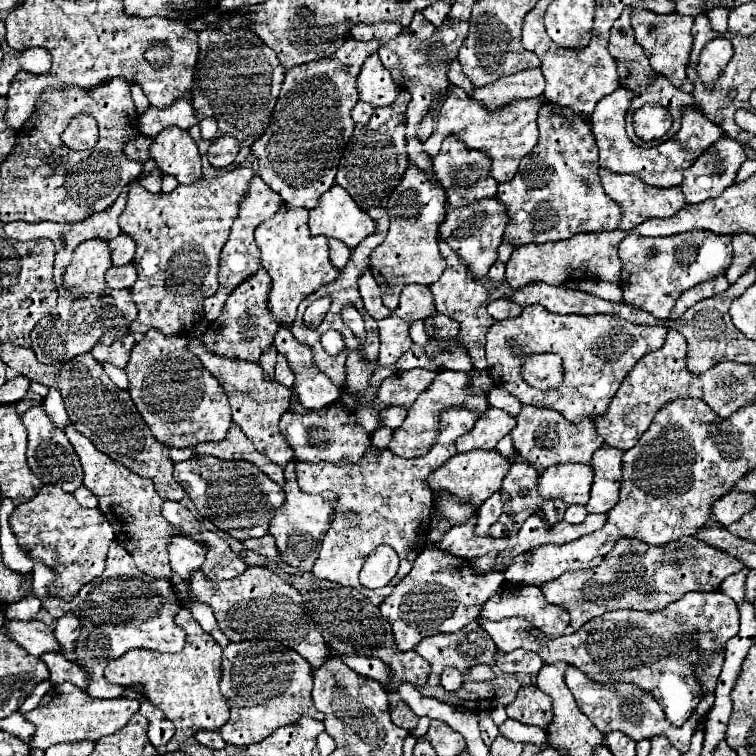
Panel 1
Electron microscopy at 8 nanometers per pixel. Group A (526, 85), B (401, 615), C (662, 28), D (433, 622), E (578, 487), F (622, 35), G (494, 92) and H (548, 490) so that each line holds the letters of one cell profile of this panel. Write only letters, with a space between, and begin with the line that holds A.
A G
B D
C
E H
F

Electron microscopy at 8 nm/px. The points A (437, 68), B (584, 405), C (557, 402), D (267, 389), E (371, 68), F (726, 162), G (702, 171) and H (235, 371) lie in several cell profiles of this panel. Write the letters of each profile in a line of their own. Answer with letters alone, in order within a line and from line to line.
A
B C
D H
E
F G

